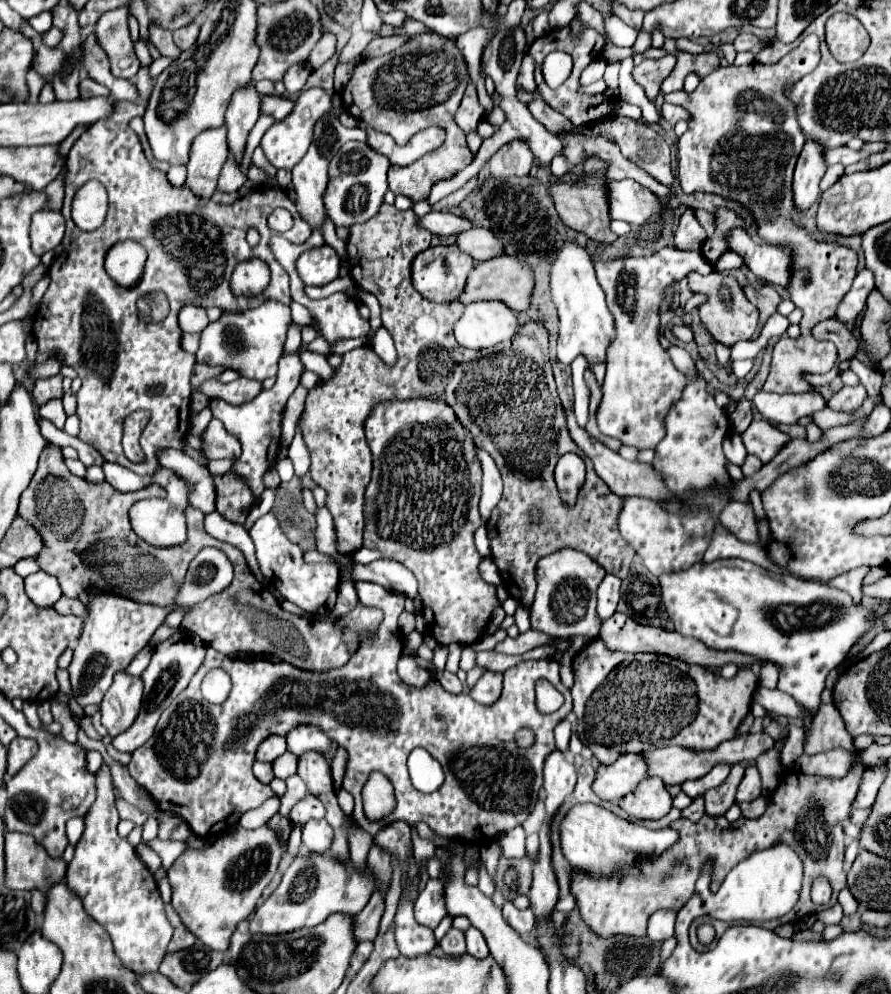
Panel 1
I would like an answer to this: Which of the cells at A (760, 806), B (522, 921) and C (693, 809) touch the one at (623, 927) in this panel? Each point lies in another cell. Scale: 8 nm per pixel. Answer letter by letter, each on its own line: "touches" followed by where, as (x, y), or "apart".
A: touches (761, 815)
B: apart
C: touches (691, 820)

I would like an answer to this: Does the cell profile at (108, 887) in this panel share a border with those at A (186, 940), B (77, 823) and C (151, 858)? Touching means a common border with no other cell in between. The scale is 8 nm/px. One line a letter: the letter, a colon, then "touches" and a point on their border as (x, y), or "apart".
A: touches (172, 927)
B: touches (82, 832)
C: touches (143, 861)

